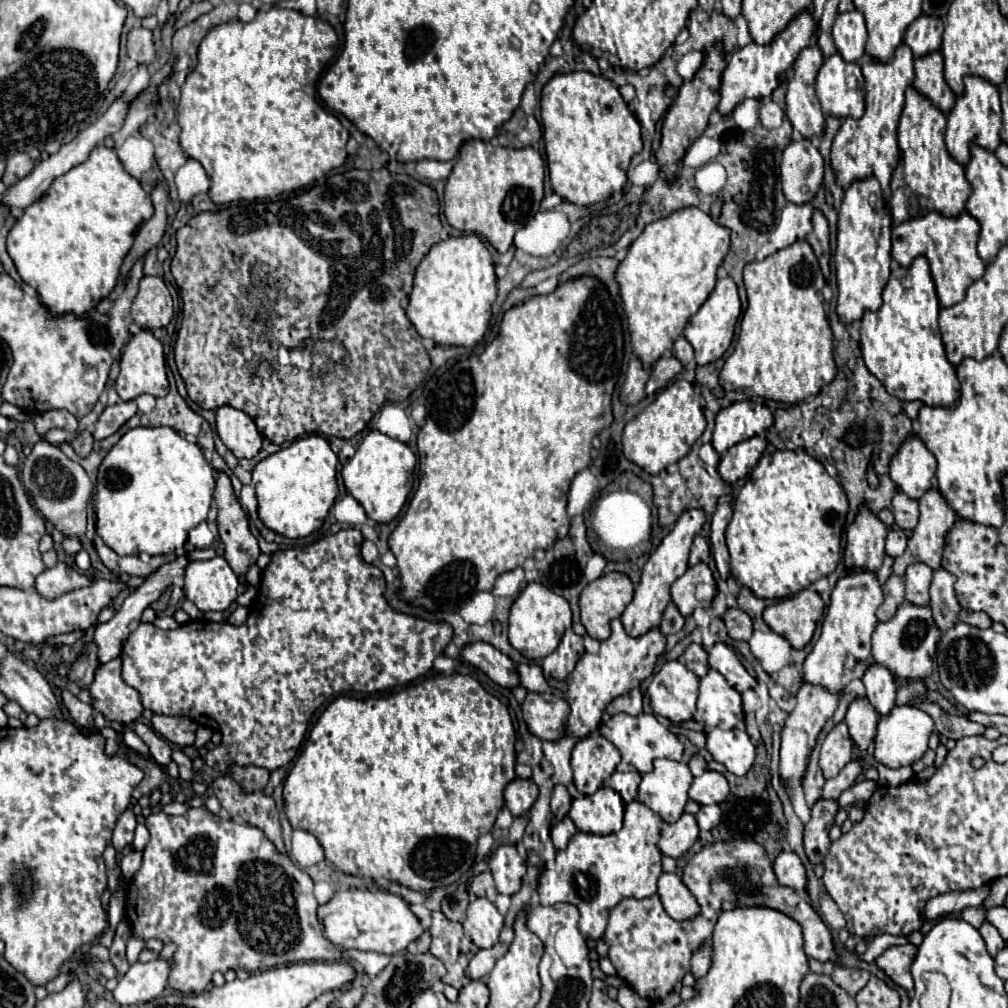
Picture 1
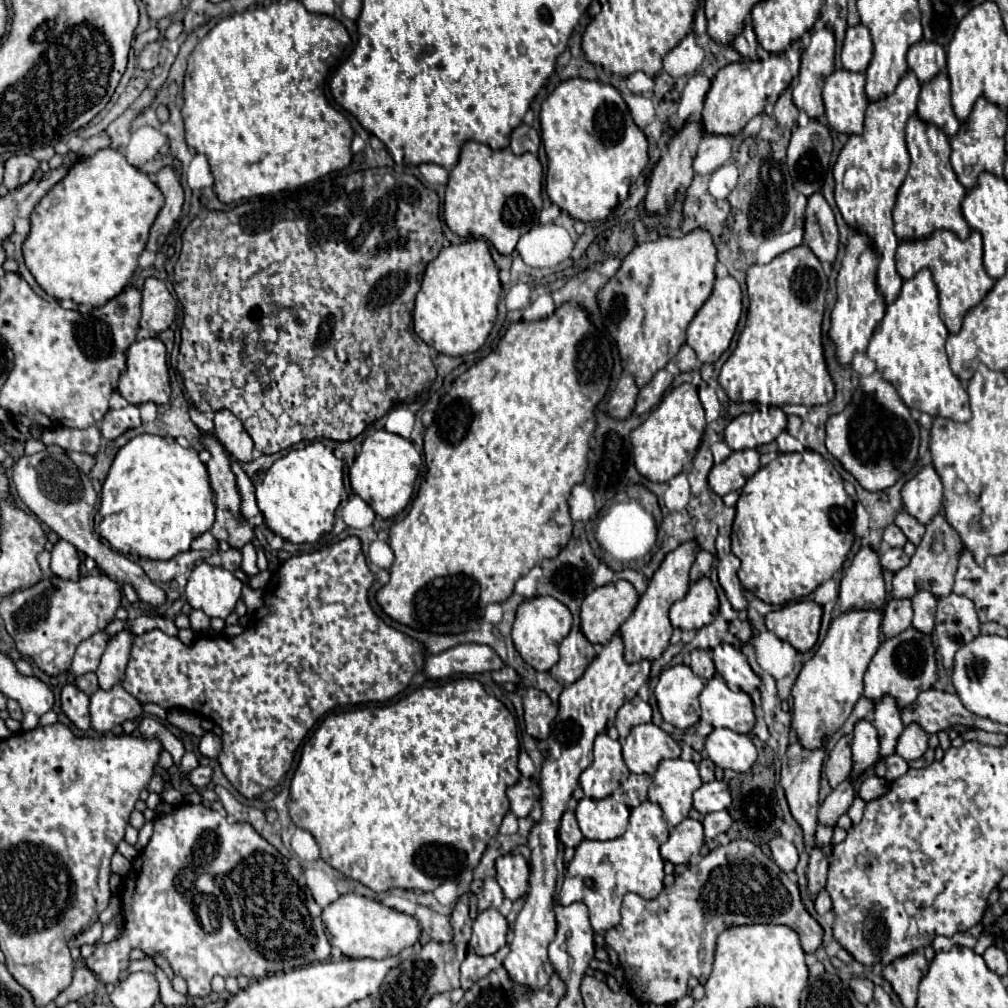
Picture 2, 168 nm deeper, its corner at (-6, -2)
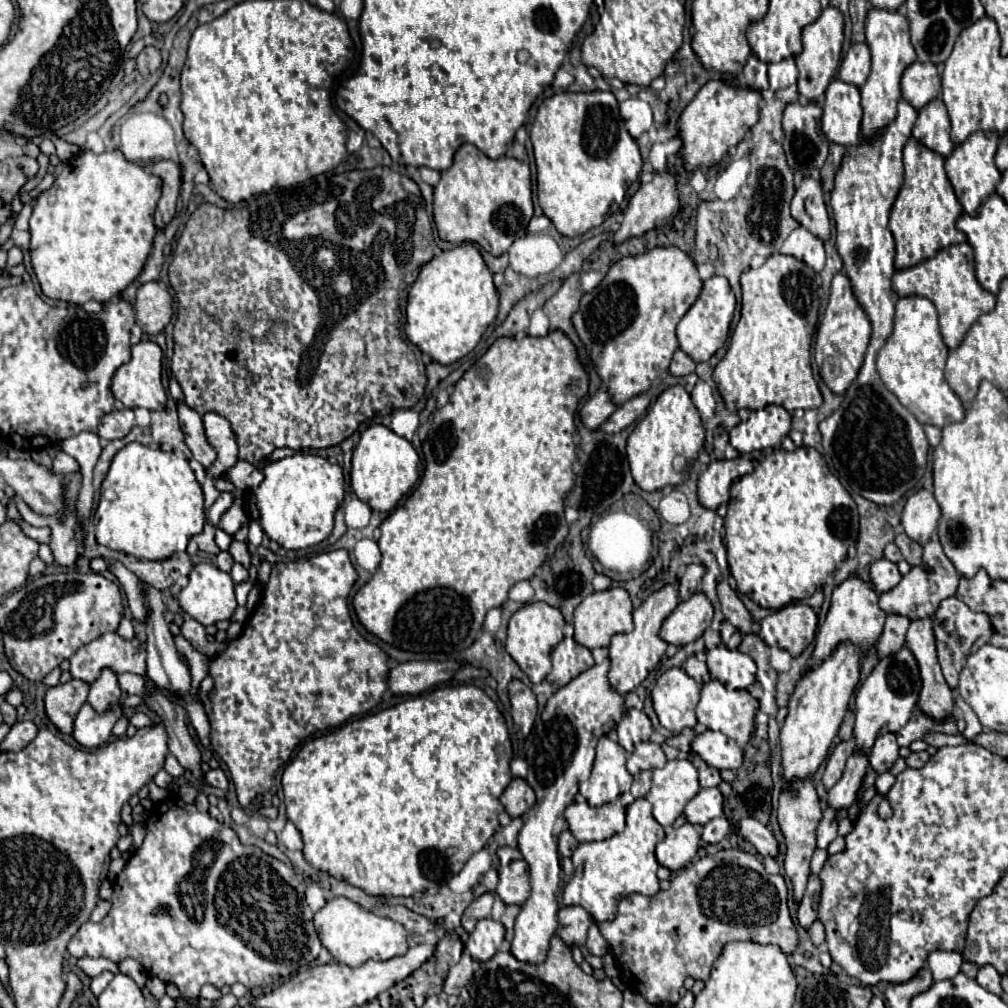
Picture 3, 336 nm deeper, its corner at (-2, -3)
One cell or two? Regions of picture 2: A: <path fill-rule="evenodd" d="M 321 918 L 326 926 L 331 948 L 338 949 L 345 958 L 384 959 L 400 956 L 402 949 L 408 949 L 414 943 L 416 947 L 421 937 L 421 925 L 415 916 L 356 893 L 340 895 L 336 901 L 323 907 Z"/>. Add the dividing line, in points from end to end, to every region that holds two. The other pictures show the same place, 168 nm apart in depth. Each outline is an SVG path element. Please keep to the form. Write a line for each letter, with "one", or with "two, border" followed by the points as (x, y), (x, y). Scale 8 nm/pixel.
A: one

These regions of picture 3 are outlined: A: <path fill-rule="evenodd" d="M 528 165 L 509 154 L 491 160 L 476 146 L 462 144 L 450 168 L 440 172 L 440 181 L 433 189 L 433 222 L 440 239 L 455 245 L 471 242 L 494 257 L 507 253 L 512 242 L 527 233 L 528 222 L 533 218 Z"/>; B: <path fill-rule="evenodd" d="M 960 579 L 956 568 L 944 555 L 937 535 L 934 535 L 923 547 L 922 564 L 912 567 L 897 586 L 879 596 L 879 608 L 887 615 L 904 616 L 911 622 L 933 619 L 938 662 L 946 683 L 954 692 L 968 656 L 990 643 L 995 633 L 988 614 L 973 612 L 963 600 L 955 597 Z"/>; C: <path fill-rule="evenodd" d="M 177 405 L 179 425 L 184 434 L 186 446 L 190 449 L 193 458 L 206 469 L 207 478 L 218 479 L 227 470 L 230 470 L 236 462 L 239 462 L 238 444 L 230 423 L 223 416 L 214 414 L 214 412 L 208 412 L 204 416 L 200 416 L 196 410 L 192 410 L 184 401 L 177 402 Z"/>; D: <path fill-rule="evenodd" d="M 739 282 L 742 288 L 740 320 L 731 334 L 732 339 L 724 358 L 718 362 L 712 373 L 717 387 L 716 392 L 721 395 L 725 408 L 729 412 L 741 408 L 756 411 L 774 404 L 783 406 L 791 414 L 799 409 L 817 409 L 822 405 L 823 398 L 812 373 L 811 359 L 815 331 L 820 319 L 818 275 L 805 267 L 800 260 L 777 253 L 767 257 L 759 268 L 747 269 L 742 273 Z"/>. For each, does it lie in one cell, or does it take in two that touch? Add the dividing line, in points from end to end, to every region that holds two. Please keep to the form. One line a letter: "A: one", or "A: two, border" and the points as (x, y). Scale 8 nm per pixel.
A: one
B: two, border (954, 596), (948, 596), (939, 604), (938, 609), (932, 616), (933, 618)
C: two, border (201, 416), (205, 439), (216, 454), (207, 469)
D: one

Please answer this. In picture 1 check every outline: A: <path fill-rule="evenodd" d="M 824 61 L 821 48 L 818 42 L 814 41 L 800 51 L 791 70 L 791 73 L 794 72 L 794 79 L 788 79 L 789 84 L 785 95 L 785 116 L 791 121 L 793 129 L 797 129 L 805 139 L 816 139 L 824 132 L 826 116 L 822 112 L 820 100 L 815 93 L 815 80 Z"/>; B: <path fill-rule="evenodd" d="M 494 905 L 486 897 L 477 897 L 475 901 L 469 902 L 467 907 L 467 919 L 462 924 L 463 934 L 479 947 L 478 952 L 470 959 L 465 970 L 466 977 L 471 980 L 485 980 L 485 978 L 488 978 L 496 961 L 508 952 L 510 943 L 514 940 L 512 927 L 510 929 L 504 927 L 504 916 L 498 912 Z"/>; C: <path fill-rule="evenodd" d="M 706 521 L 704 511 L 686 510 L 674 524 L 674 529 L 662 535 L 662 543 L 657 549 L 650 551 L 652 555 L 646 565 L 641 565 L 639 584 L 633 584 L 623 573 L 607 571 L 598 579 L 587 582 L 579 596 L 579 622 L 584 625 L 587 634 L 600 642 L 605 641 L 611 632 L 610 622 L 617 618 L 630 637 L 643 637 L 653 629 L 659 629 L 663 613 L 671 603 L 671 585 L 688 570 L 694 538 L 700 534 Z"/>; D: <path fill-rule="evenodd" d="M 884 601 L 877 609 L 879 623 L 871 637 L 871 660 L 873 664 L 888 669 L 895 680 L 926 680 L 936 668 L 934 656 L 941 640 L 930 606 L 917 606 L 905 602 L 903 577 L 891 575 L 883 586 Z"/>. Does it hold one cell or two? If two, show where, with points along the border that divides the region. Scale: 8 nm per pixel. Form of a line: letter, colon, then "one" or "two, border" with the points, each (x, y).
A: one
B: two, border (503, 926), (498, 940), (488, 948), (481, 948), (479, 950)
C: two, border (636, 585), (631, 599), (619, 617)
D: two, border (905, 602), (896, 609), (888, 620), (879, 622)

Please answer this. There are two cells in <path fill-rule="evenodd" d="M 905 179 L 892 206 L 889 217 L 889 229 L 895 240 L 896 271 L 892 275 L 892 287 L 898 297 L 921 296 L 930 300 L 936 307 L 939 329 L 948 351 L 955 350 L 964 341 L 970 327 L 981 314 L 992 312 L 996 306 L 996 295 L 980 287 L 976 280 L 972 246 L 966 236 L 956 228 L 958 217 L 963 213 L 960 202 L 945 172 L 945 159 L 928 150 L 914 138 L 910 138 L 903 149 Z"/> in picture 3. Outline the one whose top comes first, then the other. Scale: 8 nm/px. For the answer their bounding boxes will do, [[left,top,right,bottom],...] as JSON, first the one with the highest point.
[[889,138,967,270],[892,242,996,351]]

